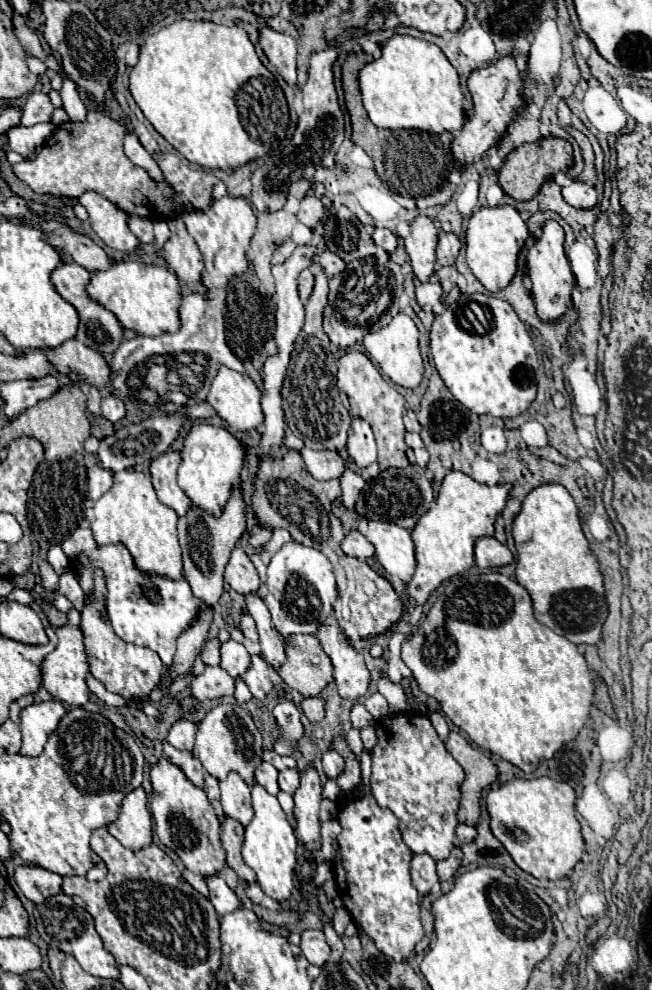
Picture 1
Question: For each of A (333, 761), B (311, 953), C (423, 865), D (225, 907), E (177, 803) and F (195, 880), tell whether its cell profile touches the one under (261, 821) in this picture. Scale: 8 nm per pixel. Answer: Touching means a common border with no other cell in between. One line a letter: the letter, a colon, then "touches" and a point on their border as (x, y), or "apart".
A: apart
B: apart
C: apart
D: apart
E: apart
F: apart

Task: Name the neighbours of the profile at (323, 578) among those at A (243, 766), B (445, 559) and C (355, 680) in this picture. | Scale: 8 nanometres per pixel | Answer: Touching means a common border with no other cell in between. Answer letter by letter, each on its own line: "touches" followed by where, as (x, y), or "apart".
A: apart
B: apart
C: touches (318, 627)

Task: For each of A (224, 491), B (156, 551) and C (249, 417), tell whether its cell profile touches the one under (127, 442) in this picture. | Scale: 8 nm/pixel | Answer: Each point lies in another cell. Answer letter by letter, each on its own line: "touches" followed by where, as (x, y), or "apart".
A: touches (203, 419)
B: touches (127, 468)
C: touches (212, 407)

